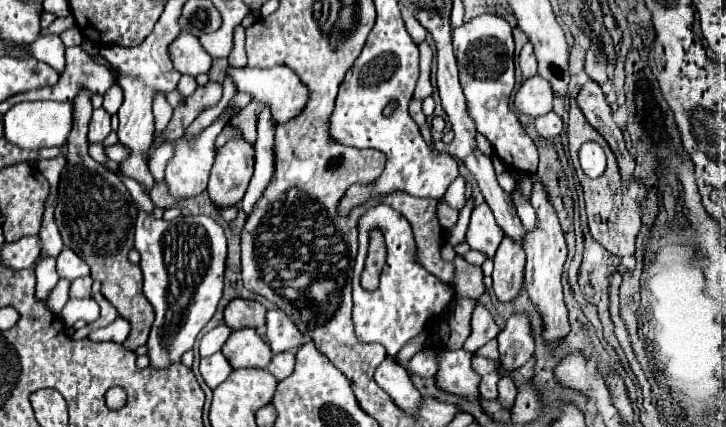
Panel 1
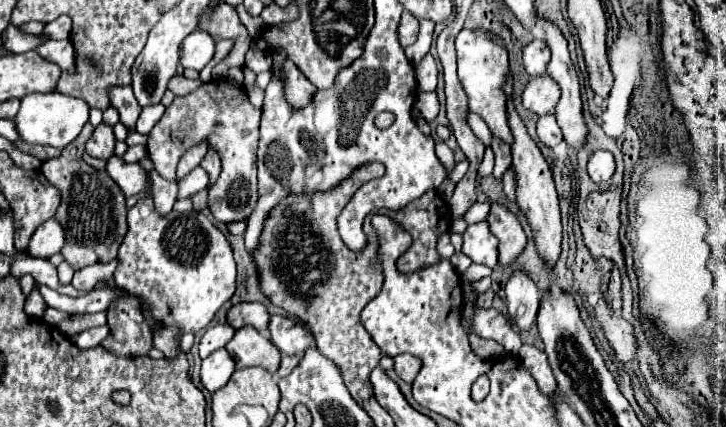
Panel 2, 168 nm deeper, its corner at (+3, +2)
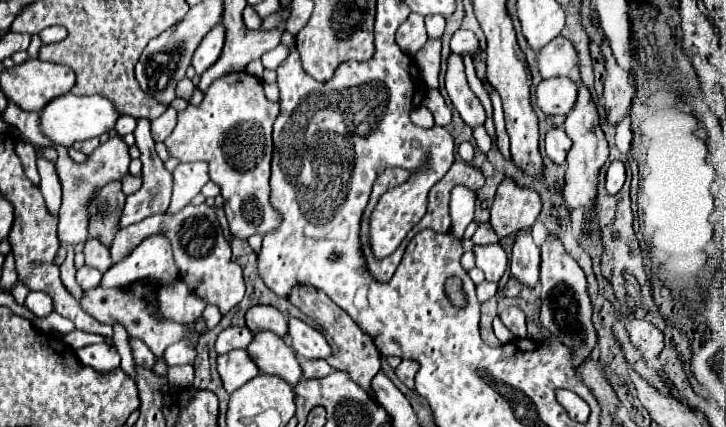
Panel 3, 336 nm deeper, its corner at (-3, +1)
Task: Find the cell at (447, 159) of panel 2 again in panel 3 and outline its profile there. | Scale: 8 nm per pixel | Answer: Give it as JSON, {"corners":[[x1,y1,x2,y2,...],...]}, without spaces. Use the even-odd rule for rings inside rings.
{"corners":[[456,186,452,190,450,212,452,212,452,232,460,238,466,226,474,220,474,202,476,196,466,186]]}

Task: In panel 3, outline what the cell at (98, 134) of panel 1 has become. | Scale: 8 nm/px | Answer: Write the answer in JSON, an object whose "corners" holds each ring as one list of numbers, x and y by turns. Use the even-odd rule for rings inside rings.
{"corners":[[120,136,110,138,106,144,98,146,82,164,72,162,72,158,68,156,66,148,58,144,56,148,58,152,58,160,54,162,60,184,62,184,62,208,60,208,60,222,58,222,58,236,62,240,62,244,78,244,84,242,88,238,88,222,90,222,90,212,88,206,90,202,96,198,102,186,106,186,108,182,120,182,126,174,128,174,128,166,130,166,130,154,128,154,128,146,124,144,124,140]]}

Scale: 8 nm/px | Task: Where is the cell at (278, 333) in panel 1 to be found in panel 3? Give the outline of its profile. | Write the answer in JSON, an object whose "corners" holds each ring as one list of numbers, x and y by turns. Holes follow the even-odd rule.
{"corners":[[290,318,288,326,290,326,288,334,292,336,292,348,296,350,298,356,306,360,318,360,318,358,328,358,332,354,332,348,326,342,324,334,318,332,316,328,308,326,298,318]]}

